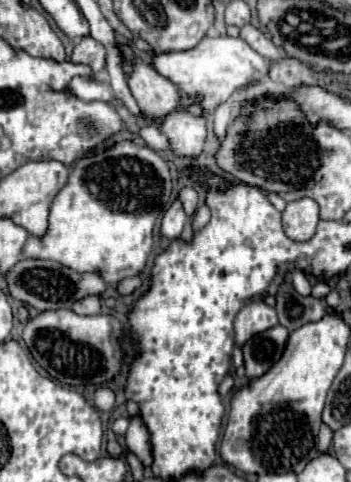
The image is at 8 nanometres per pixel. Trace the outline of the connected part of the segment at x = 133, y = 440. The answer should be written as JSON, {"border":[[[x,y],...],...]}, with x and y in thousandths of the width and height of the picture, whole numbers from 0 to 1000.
{"border":[[[399,865],[370,869],[370,886],[359,894],[359,927],[405,956],[405,965],[433,965],[433,932],[427,932],[427,902]]]}

